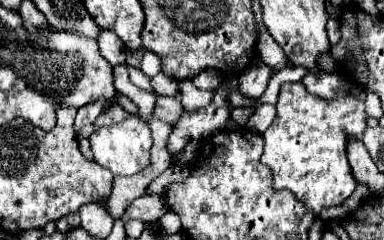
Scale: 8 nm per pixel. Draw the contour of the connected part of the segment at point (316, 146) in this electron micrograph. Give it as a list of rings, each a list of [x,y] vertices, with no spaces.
[[[283,83],[279,91],[279,101],[275,107],[277,107],[275,121],[263,133],[265,151],[261,157],[261,163],[273,171],[273,187],[289,189],[315,215],[319,215],[321,209],[325,207],[341,205],[357,187],[347,161],[347,143],[351,139],[361,139],[367,129],[365,103],[345,91],[343,91],[343,101],[341,99],[327,101],[323,97],[311,95],[303,83]]]

